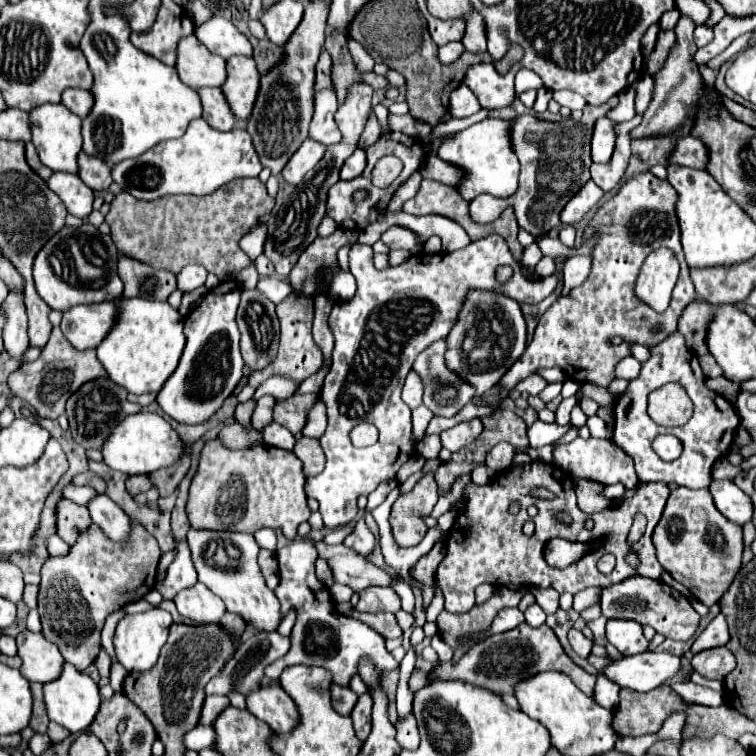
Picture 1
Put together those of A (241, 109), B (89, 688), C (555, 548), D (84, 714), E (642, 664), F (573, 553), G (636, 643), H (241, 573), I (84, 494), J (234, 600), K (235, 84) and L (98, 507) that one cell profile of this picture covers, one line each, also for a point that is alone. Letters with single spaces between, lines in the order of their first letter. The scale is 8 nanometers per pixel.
A K
B D
C F
E
G
H J
I
L

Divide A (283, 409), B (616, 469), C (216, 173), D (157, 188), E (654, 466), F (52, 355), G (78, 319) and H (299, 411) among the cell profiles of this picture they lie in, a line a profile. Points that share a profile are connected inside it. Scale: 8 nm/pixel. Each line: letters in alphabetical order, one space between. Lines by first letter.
A H
B
C D
E
F
G

